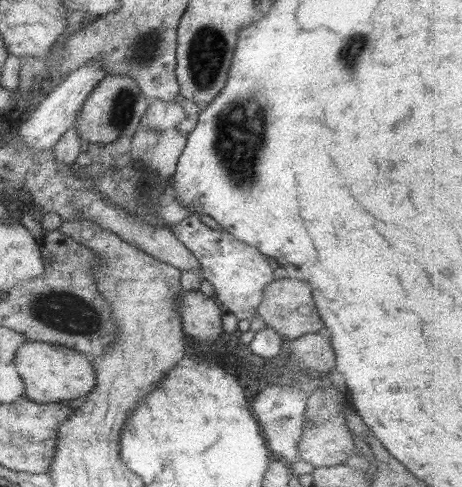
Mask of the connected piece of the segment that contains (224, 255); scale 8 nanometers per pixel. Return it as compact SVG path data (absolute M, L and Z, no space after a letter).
M191 214L171 226L177 240L184 245L200 263L201 275L215 288L214 298L224 311L234 314L238 320L258 317L264 287L274 281L273 269L268 257L258 249L239 242L226 231L218 231L202 223L198 214Z

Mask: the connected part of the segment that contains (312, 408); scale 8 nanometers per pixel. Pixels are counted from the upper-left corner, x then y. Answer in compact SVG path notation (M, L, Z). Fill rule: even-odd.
M328 385L314 389L307 399L304 413L304 433L298 441L300 459L310 462L315 468L342 465L346 459L358 453L352 432L346 424L345 410L349 406L347 386Z

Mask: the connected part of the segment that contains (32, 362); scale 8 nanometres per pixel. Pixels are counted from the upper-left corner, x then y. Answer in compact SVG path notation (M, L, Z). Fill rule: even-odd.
M28 341L22 343L16 351L14 362L20 378L26 388L25 397L31 402L53 403L68 402L87 396L96 385L96 370L93 359L78 350L62 345Z

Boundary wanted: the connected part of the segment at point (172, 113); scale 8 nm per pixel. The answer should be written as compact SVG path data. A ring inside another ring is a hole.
M152 99L148 103L148 111L144 113L140 126L143 130L163 132L176 128L186 119L182 105L176 101L164 102Z

